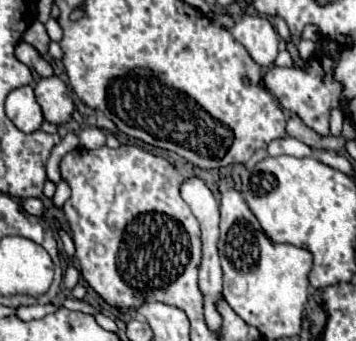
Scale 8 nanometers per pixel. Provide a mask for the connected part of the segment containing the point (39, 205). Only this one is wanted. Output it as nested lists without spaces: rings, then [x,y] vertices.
[[[37,197],[25,199],[25,201],[23,201],[23,209],[25,209],[29,215],[43,215],[43,201],[37,199]]]

